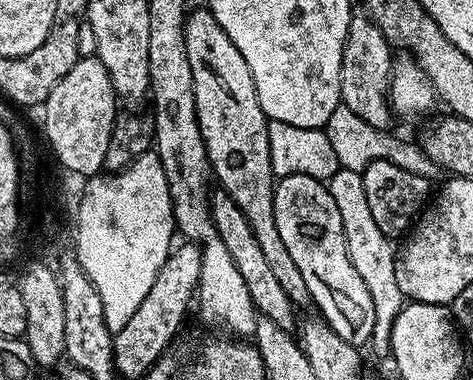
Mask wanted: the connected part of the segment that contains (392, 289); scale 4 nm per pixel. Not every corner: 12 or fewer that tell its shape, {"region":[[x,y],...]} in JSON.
{"region":[[338,168],[327,188],[347,255],[371,303],[370,350],[392,358],[403,298],[394,242],[375,224],[360,173]]}

